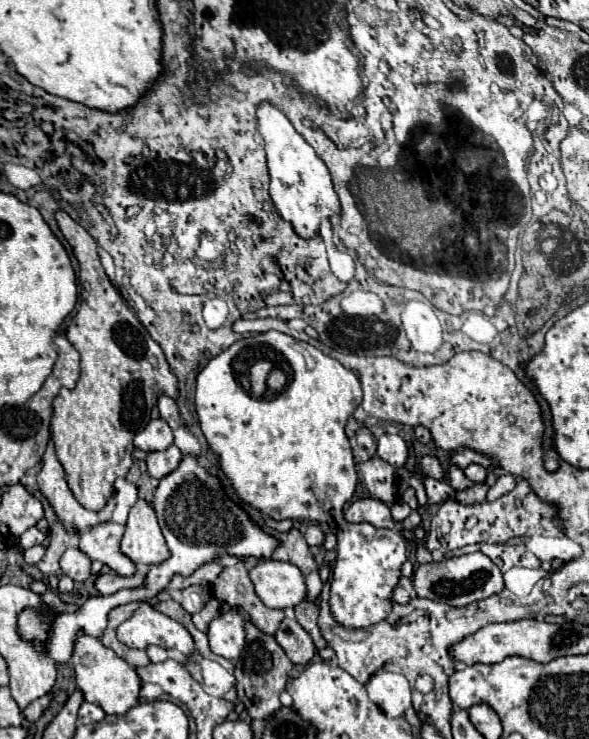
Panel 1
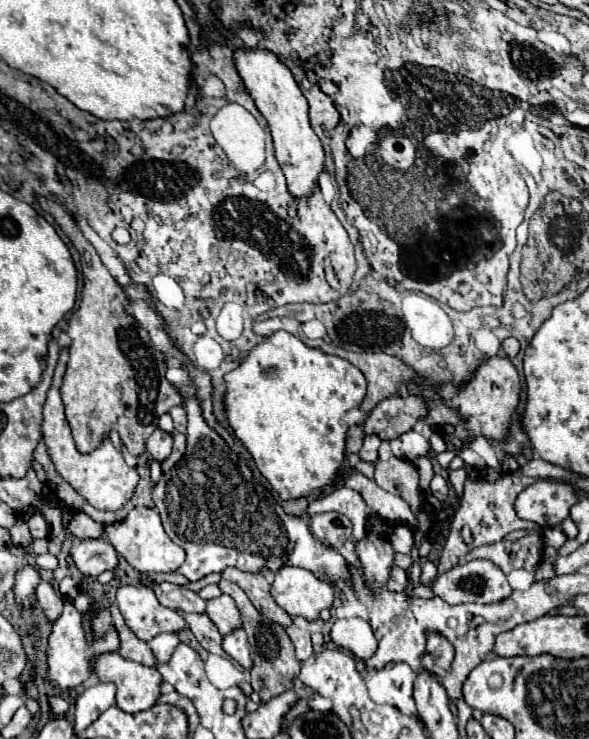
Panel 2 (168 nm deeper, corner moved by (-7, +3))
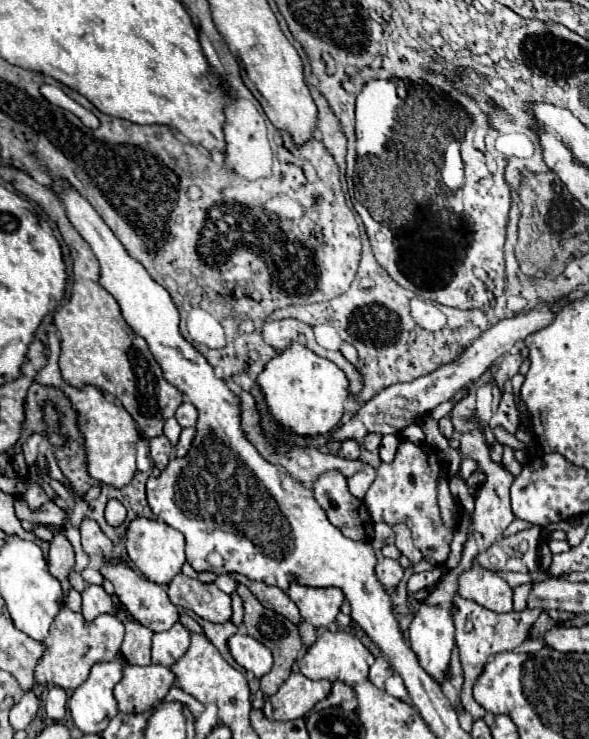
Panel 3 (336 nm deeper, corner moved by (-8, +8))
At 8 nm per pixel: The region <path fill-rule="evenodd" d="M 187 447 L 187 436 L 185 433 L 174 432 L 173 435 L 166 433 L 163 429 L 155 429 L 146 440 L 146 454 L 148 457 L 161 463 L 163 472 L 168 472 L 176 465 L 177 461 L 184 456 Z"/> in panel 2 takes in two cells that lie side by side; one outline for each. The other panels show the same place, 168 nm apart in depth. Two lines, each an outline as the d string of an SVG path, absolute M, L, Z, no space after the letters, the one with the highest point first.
M155 429L150 438L146 440L146 454L150 459L156 459L161 464L170 456L172 447L173 435L166 433L163 429Z
M174 432L172 452L170 453L170 456L163 461L161 466L163 472L168 472L169 469L172 469L172 467L176 465L177 461L180 461L180 458L184 456L186 447L187 447L186 434Z

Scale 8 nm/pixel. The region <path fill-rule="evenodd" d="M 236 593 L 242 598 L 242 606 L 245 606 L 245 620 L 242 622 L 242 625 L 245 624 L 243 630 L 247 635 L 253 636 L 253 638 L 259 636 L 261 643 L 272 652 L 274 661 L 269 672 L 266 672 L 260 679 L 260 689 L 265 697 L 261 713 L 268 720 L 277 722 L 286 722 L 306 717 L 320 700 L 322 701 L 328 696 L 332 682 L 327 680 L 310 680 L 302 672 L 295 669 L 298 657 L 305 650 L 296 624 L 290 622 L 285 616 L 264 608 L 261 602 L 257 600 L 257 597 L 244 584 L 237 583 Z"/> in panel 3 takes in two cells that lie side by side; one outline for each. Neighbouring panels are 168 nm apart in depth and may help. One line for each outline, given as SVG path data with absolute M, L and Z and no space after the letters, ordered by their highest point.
M237 583L236 593L242 598L242 606L245 606L245 620L242 622L242 625L245 624L243 630L247 635L253 636L253 638L259 636L261 643L272 652L273 666L260 679L260 689L265 698L273 696L279 691L280 686L287 681L292 671L295 670L296 661L305 650L304 644L301 643L297 625L290 622L285 616L264 608L247 586Z
M295 669L276 694L265 698L261 713L268 720L277 722L306 717L320 700L328 696L331 687L332 682L310 680Z

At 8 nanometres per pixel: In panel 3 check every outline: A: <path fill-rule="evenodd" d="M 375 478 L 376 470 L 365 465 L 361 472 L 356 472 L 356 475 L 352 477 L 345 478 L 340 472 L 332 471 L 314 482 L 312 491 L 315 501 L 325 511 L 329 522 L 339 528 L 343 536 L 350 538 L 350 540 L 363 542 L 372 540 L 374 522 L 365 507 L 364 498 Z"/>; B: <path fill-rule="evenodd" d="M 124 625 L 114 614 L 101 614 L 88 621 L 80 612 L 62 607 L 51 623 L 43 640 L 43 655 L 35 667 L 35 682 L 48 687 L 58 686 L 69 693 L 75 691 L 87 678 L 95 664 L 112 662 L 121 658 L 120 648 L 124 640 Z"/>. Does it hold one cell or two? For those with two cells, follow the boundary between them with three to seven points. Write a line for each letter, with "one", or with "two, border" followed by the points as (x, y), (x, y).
A: two, border (348, 478), (348, 491), (363, 501)
B: one

